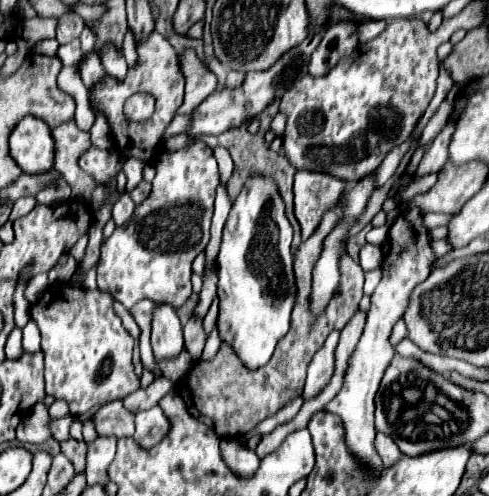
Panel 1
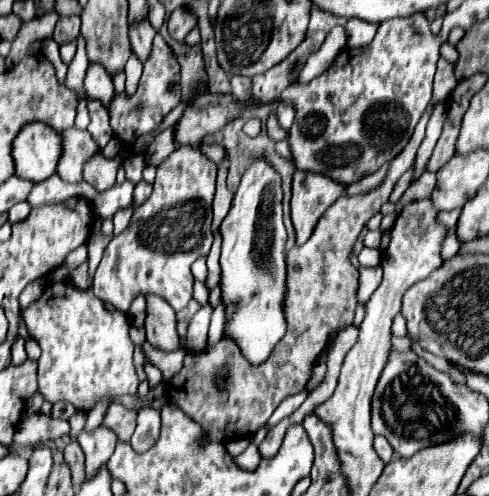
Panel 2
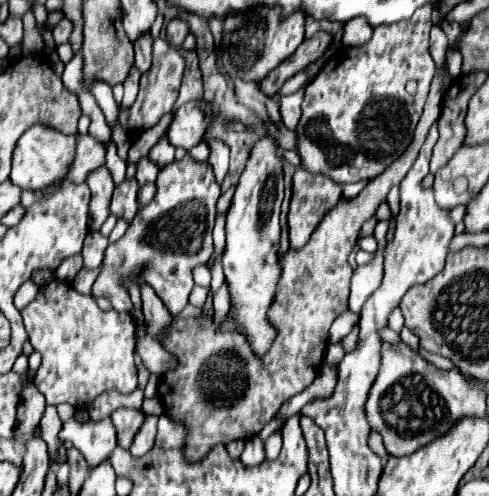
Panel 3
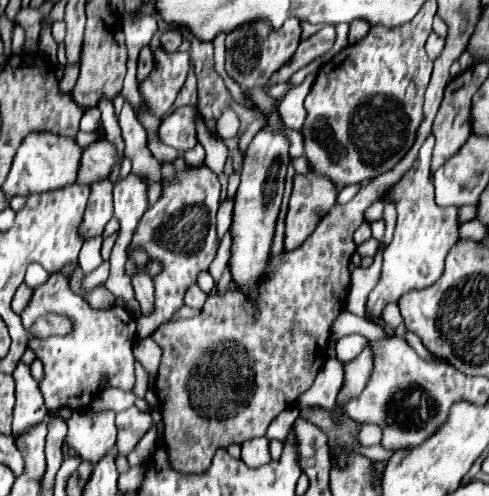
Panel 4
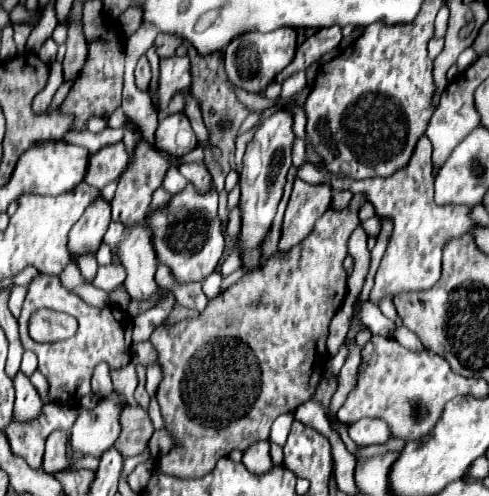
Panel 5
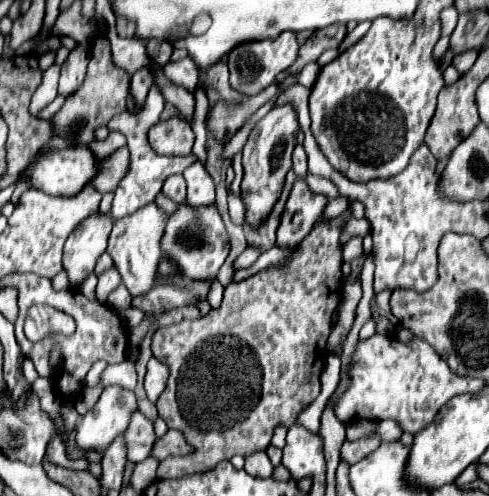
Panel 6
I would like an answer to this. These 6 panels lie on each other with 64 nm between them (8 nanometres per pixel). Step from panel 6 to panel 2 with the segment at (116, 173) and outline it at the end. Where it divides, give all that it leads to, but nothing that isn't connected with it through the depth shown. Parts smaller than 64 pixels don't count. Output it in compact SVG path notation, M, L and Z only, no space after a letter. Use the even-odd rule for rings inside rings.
M68 128L60 132L62 138L62 156L58 162L58 174L66 182L82 182L82 164L92 156L92 152L98 152L96 142L92 140L90 132L82 132L76 128Z

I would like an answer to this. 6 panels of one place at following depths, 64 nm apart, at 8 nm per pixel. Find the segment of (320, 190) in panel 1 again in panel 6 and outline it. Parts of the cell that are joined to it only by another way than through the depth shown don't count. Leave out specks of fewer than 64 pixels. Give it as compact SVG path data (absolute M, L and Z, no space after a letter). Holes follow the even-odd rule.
M296 180L282 212L282 220L278 226L278 248L294 248L300 240L312 230L316 220L322 218L328 198L324 194L316 194L308 188L304 180Z

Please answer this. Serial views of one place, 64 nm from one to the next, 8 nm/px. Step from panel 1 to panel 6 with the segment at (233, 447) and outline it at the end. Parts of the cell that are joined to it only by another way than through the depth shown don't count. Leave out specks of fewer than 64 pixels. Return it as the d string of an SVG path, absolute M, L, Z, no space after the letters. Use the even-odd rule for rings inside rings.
M258 450L258 452L252 452L250 456L246 456L244 470L246 470L250 476L260 476L260 478L266 478L266 476L272 476L274 466L272 466L272 462L268 460L266 450Z

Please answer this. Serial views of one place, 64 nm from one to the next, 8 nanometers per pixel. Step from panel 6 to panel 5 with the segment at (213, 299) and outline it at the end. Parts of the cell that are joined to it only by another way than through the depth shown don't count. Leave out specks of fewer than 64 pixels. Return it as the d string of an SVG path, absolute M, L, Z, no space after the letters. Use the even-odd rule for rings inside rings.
M214 272L208 276L208 280L202 282L202 290L208 298L216 298L220 294L220 284L222 284L222 276L218 272Z

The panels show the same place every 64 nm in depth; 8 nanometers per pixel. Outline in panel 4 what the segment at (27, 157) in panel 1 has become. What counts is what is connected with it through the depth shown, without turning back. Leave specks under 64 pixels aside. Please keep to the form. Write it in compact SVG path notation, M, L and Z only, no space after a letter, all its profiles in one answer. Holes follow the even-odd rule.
M30 132L12 162L12 170L2 184L8 196L16 194L34 194L34 192L48 192L52 188L62 188L64 184L72 184L76 180L76 168L80 164L80 146L74 138L66 138L52 132Z

